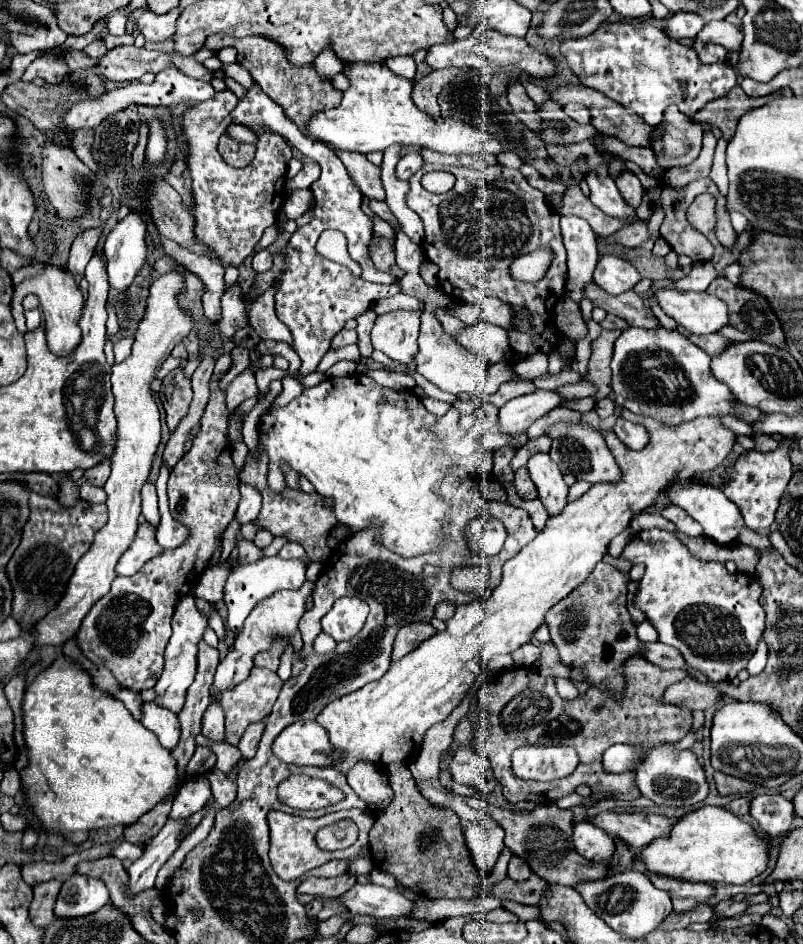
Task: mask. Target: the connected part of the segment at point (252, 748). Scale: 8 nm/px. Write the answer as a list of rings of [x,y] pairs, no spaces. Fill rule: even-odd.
[[[254,722],[246,728],[242,740],[240,740],[240,752],[244,758],[252,758],[258,750],[258,742],[262,738],[262,732],[264,732],[264,722]]]

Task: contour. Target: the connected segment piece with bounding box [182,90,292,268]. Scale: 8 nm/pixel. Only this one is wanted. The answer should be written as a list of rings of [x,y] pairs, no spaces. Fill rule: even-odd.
[[[226,90],[226,92],[218,92],[212,100],[200,102],[200,104],[192,104],[192,108],[182,116],[184,122],[184,132],[188,138],[188,168],[190,168],[190,176],[192,176],[192,192],[194,192],[194,234],[196,240],[202,242],[204,246],[212,248],[216,258],[220,260],[220,264],[224,268],[228,266],[240,266],[244,258],[248,258],[254,252],[254,246],[258,244],[258,240],[262,238],[264,230],[270,228],[272,224],[276,224],[280,208],[284,204],[286,198],[286,190],[284,190],[284,182],[286,182],[286,164],[292,158],[292,148],[288,146],[288,142],[284,142],[282,136],[274,134],[272,130],[260,130],[256,132],[258,136],[258,150],[256,156],[252,160],[252,164],[248,164],[246,168],[232,168],[228,166],[222,156],[218,154],[218,136],[222,136],[226,132],[226,128],[233,122],[232,111],[238,104],[238,98],[234,96],[234,92]]]

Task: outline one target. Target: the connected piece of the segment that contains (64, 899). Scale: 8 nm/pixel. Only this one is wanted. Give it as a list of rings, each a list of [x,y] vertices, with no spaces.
[[[74,874],[64,882],[54,906],[54,914],[56,918],[90,916],[108,902],[108,890],[100,880]]]

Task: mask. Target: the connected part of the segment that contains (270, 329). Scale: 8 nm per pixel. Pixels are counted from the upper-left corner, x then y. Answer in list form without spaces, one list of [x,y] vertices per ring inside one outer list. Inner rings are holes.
[[[280,274],[272,280],[270,288],[254,300],[250,308],[250,326],[256,330],[256,334],[262,340],[282,340],[290,344],[292,340],[290,330],[276,318],[274,312],[274,294],[278,292],[278,284],[280,284]]]

